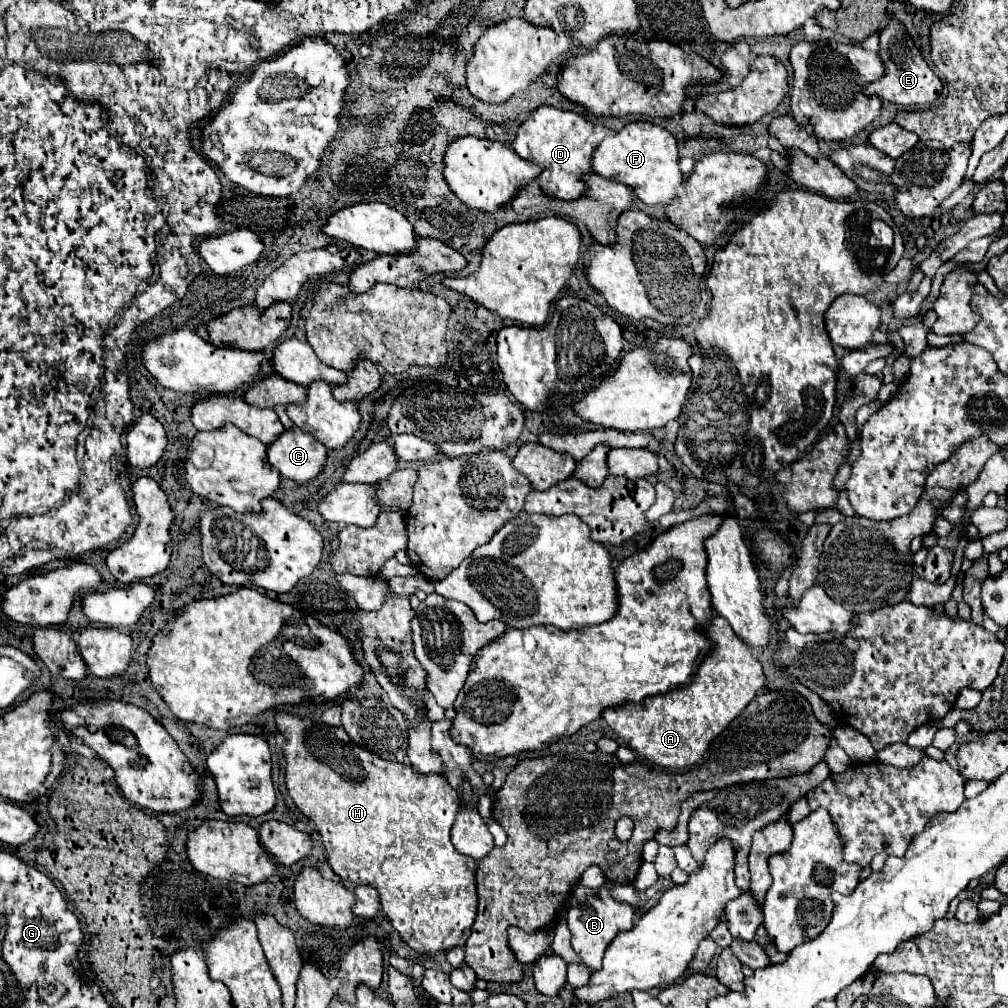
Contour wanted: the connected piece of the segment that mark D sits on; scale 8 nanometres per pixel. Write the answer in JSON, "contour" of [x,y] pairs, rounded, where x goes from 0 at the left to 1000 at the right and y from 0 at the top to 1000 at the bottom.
{"contour":[[[538,104],[524,116],[522,122],[518,122],[508,146],[518,158],[538,166],[534,182],[542,193],[560,199],[569,199],[573,197],[573,193],[581,191],[581,182],[577,182],[577,174],[587,172],[585,154],[589,154],[593,142],[597,142],[597,138],[605,134],[609,134],[607,128],[587,124],[573,112]]]}

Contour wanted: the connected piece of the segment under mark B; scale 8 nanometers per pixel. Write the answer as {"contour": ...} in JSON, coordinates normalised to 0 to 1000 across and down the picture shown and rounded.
{"contour":[[[593,882],[579,896],[573,896],[563,902],[562,918],[567,924],[567,939],[573,945],[575,953],[581,955],[587,963],[595,963],[599,943],[607,936],[607,932],[615,924],[623,924],[629,920],[629,902],[623,896],[609,894],[601,882]]]}

